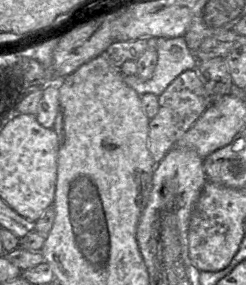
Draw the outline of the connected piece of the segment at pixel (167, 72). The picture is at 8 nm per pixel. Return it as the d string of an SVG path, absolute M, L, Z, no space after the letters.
M158 38L158 61L153 76L142 80L137 75L124 76L124 81L139 95L152 93L161 95L168 85L186 70L196 69L199 60L192 52L185 38Z

